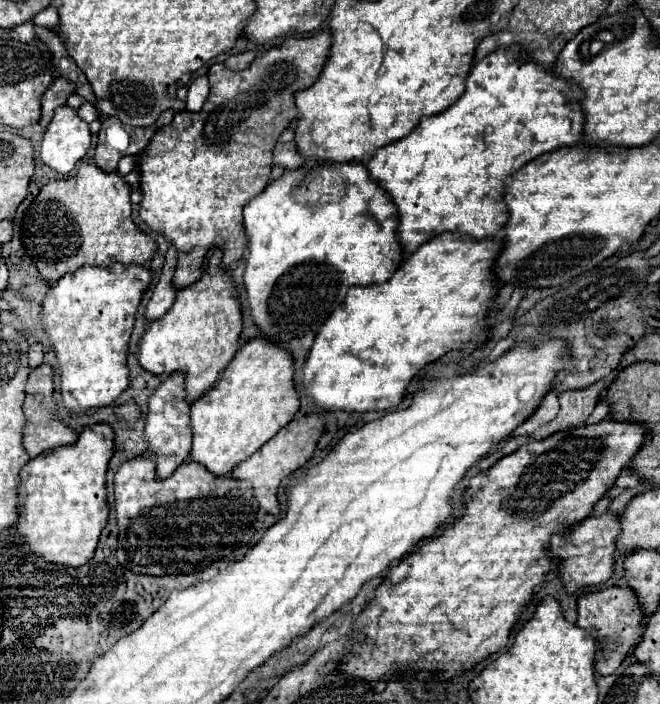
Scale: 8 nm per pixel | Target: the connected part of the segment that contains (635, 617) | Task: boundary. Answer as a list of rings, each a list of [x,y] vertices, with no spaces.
[[[609,586],[609,588],[597,590],[597,592],[587,592],[587,594],[579,596],[577,604],[579,604],[577,626],[587,630],[591,636],[595,634],[595,638],[599,642],[599,648],[601,648],[601,656],[595,656],[595,670],[601,676],[609,676],[619,668],[623,658],[641,640],[643,612],[637,604],[637,596],[633,594],[631,588]]]

